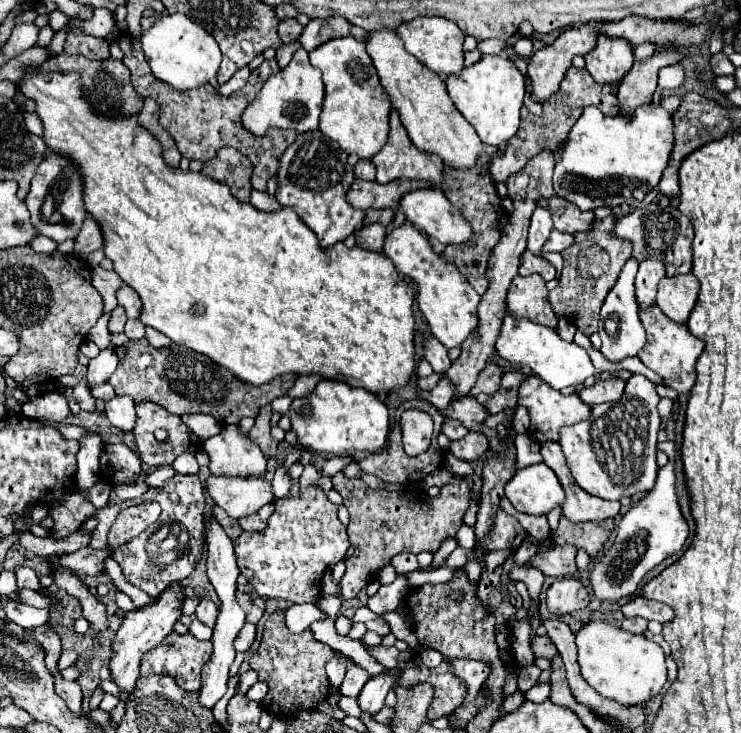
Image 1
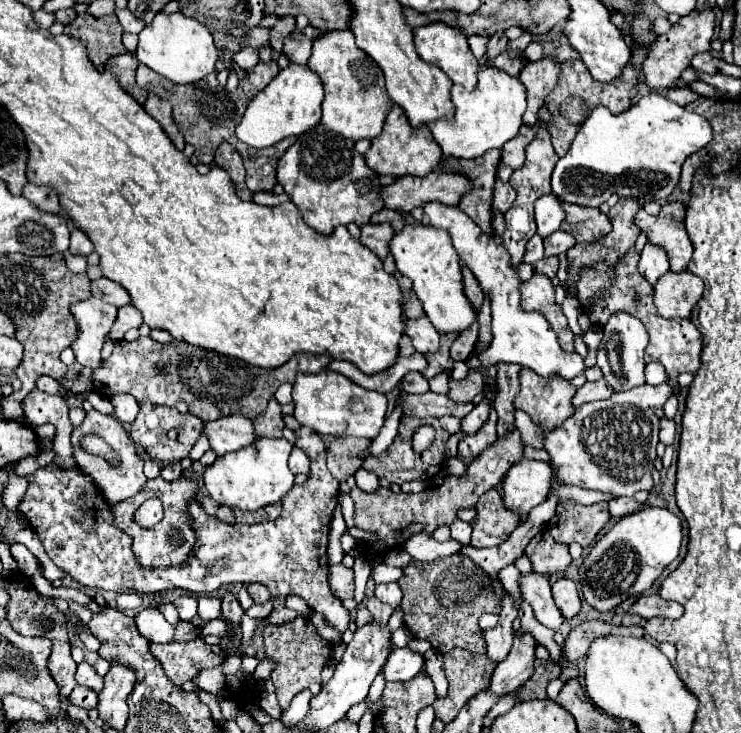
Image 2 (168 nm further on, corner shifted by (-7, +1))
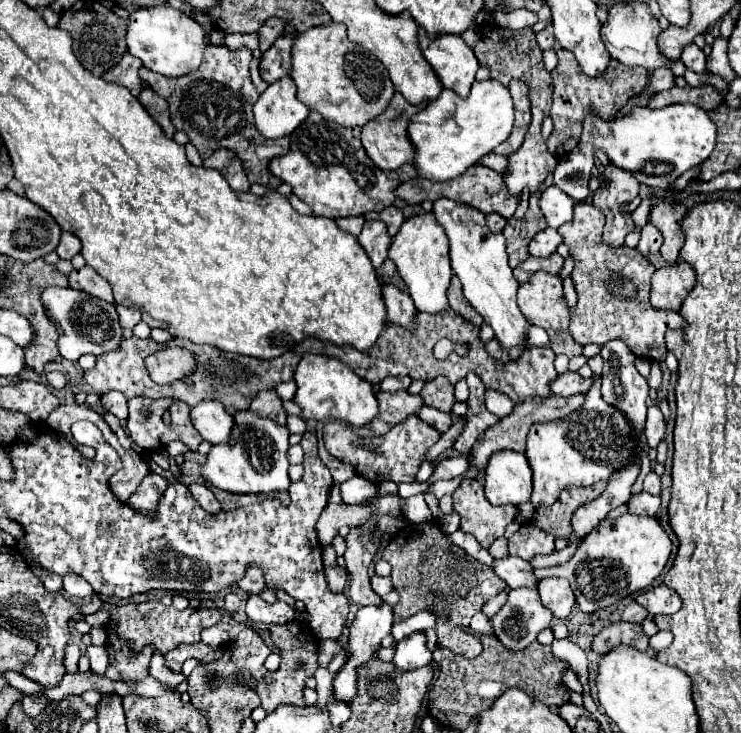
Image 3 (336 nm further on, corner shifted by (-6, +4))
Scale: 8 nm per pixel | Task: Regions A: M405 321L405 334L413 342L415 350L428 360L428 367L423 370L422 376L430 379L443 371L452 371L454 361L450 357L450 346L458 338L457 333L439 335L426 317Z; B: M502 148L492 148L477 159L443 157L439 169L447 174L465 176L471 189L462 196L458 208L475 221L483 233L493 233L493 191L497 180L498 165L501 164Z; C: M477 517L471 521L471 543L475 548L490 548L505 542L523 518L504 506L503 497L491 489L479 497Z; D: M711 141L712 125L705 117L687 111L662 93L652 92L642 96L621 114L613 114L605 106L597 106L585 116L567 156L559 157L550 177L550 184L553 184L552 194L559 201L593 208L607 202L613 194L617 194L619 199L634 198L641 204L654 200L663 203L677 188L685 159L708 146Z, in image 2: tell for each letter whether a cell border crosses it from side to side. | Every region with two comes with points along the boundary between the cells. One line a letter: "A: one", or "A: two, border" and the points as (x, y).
A: two, border (440, 335), (437, 350), (423, 354)
B: one
C: one
D: one

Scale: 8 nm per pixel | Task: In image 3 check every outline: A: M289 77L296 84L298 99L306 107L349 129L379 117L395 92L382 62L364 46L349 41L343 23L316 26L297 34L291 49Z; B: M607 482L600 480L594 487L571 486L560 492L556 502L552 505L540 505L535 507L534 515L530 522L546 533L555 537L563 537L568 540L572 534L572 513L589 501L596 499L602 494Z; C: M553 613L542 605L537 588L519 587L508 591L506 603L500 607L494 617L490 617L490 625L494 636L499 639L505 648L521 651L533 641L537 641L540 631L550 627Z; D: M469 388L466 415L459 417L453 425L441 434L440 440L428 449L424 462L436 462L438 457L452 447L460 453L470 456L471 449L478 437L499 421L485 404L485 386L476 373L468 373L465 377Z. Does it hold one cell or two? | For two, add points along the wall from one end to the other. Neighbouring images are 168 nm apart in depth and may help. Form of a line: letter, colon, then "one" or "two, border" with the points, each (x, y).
A: one
B: one
C: one
D: two, border (464, 417), (463, 427), (452, 443), (453, 446)

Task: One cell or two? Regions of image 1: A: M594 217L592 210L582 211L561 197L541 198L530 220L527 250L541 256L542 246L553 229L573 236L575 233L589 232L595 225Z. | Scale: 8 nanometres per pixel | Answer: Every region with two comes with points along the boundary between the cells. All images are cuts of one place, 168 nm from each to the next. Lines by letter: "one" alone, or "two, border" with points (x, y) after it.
A: two, border (537, 206), (544, 207), (550, 213), (553, 228)

